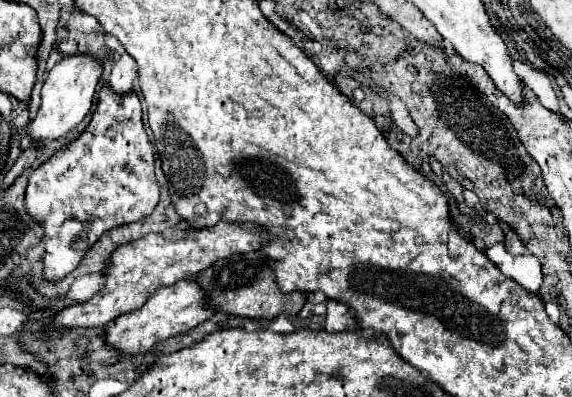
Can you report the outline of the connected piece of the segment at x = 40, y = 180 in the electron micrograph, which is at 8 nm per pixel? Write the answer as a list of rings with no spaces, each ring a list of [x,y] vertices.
[[[104,86],[90,124],[66,148],[38,166],[28,180],[28,214],[44,226],[44,278],[62,280],[106,230],[150,216],[158,200],[154,150],[142,124],[138,94],[120,96]]]

